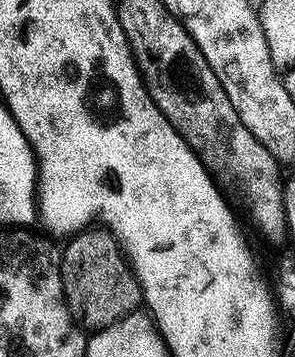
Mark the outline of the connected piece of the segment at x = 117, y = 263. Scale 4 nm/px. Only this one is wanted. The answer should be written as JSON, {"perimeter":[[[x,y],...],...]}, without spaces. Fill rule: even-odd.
{"perimeter":[[[85,229],[63,244],[60,261],[60,276],[64,282],[64,297],[72,320],[85,332],[105,331],[110,325],[120,322],[141,306],[140,283],[125,259],[119,243],[107,229]]]}

